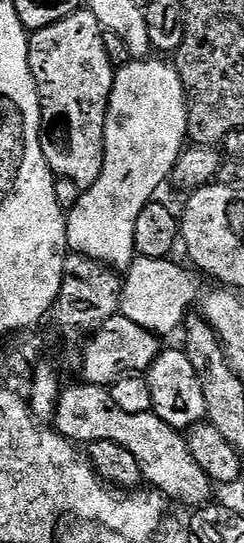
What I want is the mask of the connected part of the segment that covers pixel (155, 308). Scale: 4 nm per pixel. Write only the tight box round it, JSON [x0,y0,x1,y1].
[119,255,206,337]

